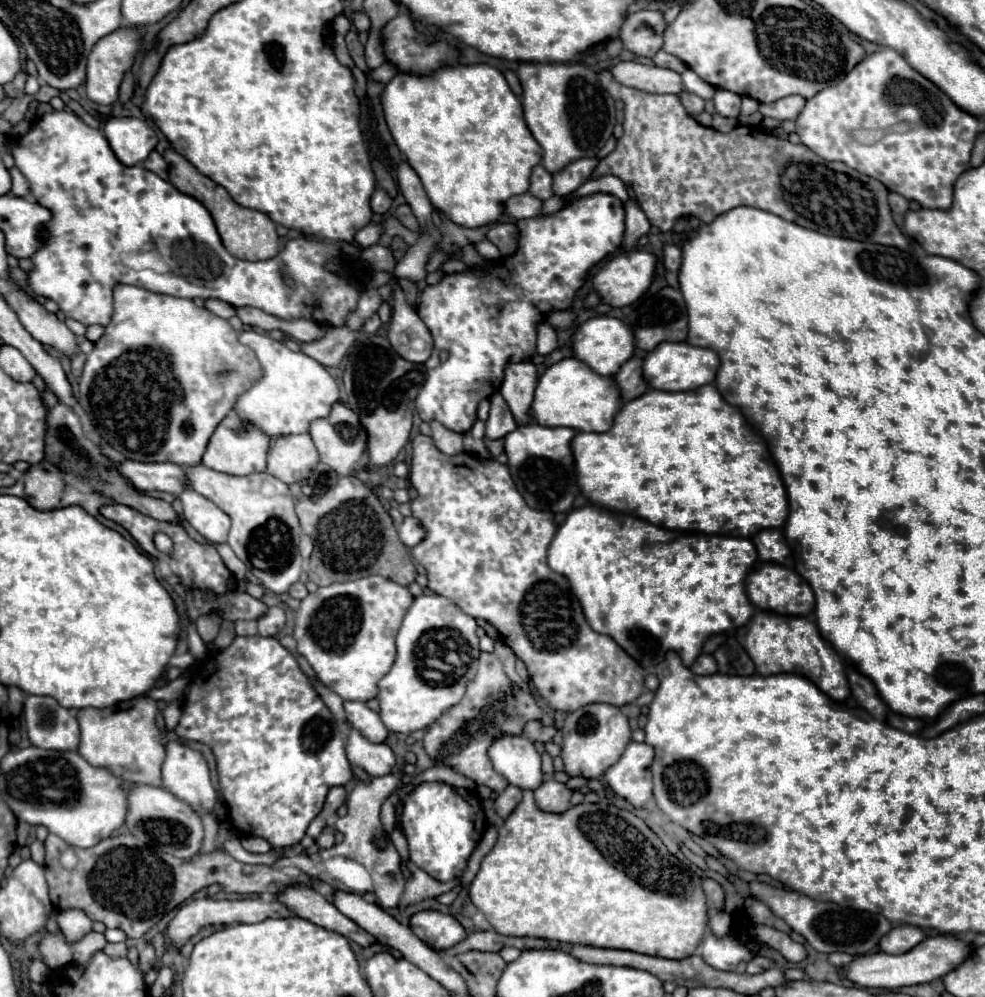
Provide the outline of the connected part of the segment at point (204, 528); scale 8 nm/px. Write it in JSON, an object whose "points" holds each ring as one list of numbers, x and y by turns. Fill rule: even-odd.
{"points":[[186,489,180,495,184,507,184,519,210,543,226,543,230,531,230,517,216,507,210,499,198,495,194,489]]}

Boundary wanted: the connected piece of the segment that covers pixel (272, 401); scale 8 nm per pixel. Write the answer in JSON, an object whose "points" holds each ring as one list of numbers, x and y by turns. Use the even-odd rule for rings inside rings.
{"points":[[254,329,240,333,240,343,250,347,262,367,262,377,244,391,236,403,234,411,240,419,254,423,262,433,270,437,290,435,290,433,308,433,308,427,314,419,326,417,330,407,338,401,338,385,330,373,312,357,302,351,292,351,284,343,274,341]]}

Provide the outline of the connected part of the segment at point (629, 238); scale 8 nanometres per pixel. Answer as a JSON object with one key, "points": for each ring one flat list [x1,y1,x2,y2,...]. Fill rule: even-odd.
{"points":[[632,199,626,201,624,205,626,209,626,235,624,235,624,247,634,247,638,237,646,235,650,229,650,223,644,215,644,211,640,209,640,205]]}

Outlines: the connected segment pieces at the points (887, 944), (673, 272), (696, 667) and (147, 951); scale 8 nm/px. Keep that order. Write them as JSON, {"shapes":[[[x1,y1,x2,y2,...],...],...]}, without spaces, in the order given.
{"shapes":[[[898,925,898,927,892,927,880,939,880,949,884,953,900,955,900,953,906,953,912,947,916,947,924,937,926,937,926,933,920,927,914,927,914,925]],[[664,245,662,247,662,255,664,255,664,267,666,267,666,281,668,281,670,287,676,289,678,287,676,275,678,275,678,269,680,269,682,251,676,245]],[[702,653,702,655,694,661,694,665,692,665,690,669,692,669,696,675,712,675,712,673,718,671,718,665,714,663,714,657,712,657,712,655]],[[148,943,142,951,140,951,140,961,138,961,138,967,146,973,148,969,152,969,152,965,154,965,154,961,156,961,156,955,154,955,154,947,152,947,152,943]]]}

